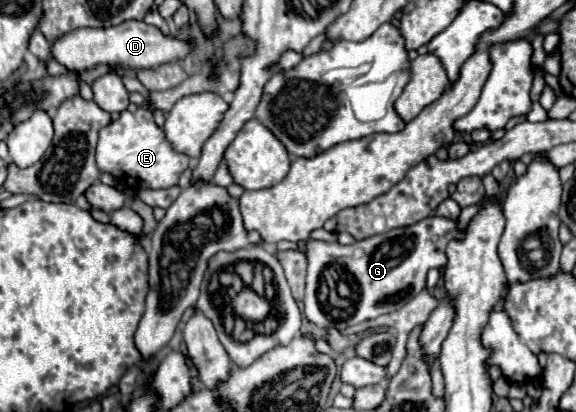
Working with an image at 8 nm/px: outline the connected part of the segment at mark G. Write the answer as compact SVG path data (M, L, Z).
M434 215L420 223L392 229L384 235L372 235L352 245L308 239L304 247L308 259L304 297L306 317L322 329L336 327L342 331L348 325L402 309L426 287L426 273L446 265L444 251L448 241L462 237L462 231L456 229L456 221Z

